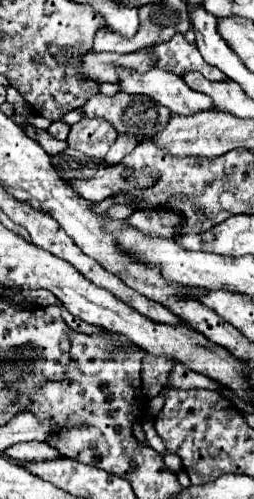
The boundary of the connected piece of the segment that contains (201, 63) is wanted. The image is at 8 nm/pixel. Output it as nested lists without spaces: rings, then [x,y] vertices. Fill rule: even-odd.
[[[181,34],[173,36],[167,42],[159,42],[159,44],[151,46],[149,50],[153,52],[153,58],[155,58],[157,66],[161,66],[165,70],[171,70],[179,76],[183,76],[189,70],[197,70],[207,80],[213,80],[213,82],[227,80],[227,76],[219,68],[213,68],[213,66],[205,64],[205,60],[201,58],[197,46],[189,44],[185,40],[185,36],[181,36]]]

